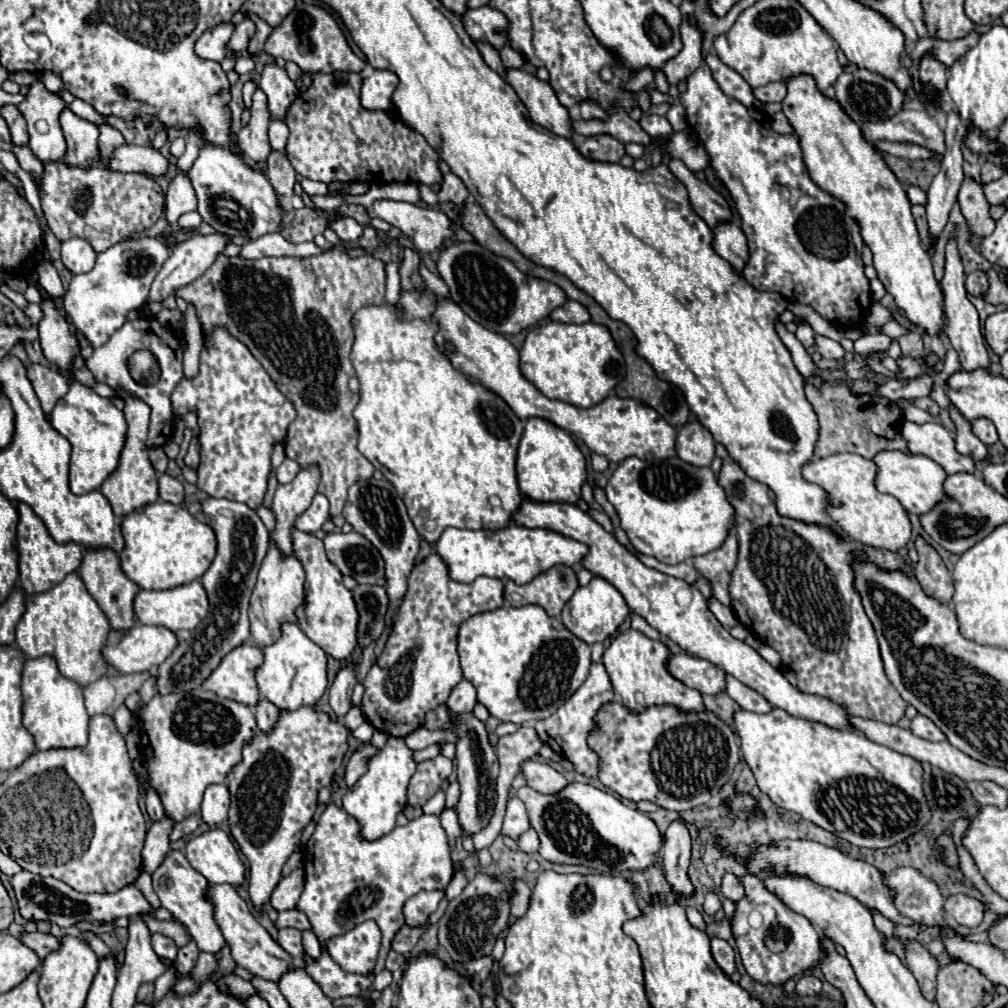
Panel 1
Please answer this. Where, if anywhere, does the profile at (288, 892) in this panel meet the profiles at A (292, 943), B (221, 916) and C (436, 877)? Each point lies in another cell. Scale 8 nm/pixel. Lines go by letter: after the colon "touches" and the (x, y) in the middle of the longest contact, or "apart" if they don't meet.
A: apart
B: apart
C: touches (303, 887)

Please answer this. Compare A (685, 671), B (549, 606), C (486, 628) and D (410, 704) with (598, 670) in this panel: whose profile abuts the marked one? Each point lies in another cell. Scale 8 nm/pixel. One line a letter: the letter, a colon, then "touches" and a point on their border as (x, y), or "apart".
A: apart
B: apart
C: touches (568, 698)
D: apart

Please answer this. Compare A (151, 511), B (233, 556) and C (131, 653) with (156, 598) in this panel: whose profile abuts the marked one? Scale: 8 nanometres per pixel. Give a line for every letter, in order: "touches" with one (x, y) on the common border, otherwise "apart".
A: touches (171, 588)
B: touches (208, 604)
C: touches (156, 625)

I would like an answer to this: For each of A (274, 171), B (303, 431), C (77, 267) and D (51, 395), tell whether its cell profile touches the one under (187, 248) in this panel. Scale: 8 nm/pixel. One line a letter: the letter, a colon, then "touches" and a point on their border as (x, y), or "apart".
A: apart
B: touches (201, 275)
C: apart
D: apart

